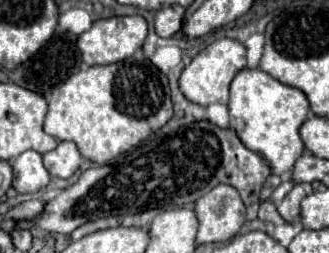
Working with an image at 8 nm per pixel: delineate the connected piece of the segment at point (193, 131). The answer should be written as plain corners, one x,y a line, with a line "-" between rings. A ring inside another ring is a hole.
193,122
163,138
149,138
119,156
113,164
85,170
73,186
45,204
45,212
35,224
51,234
71,234
81,224
97,218
139,214
153,208
191,206
217,184
233,186
241,194
243,204
249,206
259,202
263,182
269,174
269,164
257,152
243,146
231,128
219,128
211,122

